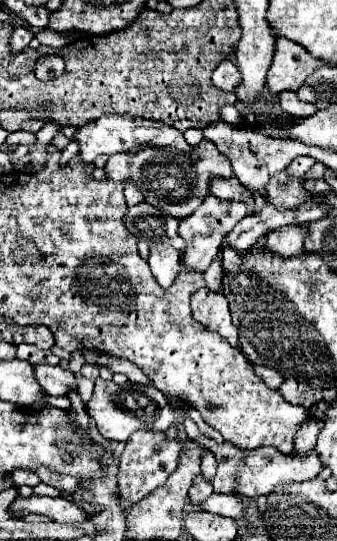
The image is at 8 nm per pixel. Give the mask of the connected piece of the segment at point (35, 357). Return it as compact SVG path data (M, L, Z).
M21 344L17 348L17 358L19 360L29 360L33 366L37 364L49 364L49 366L57 366L59 358L51 352L51 350L41 350L33 344Z

